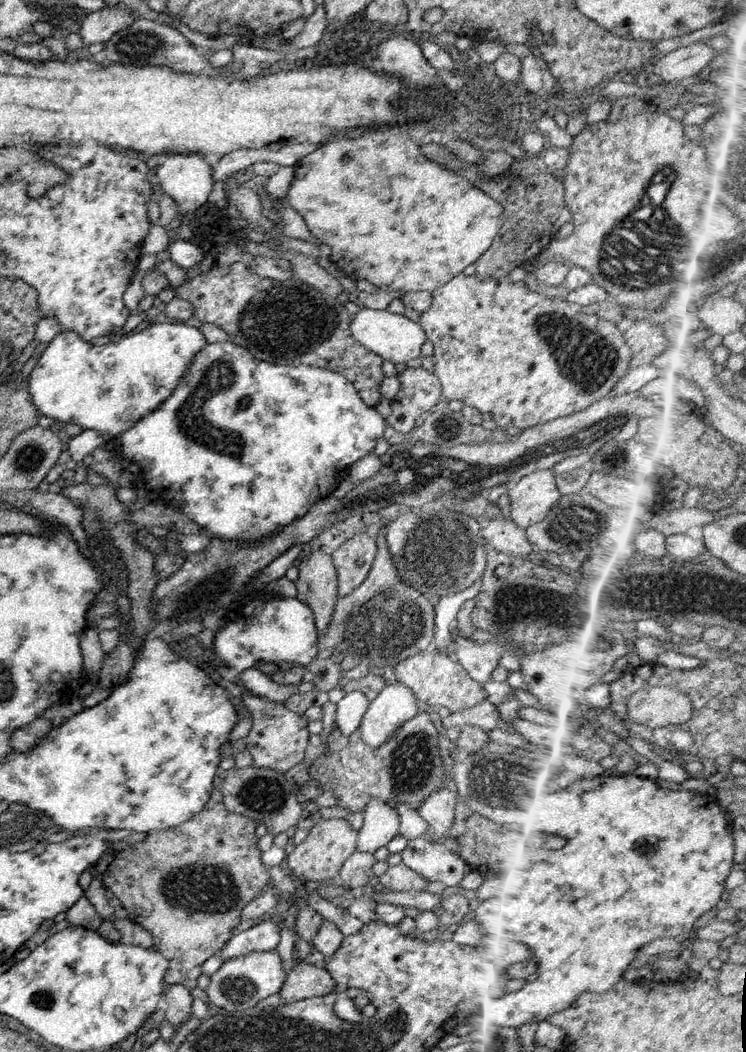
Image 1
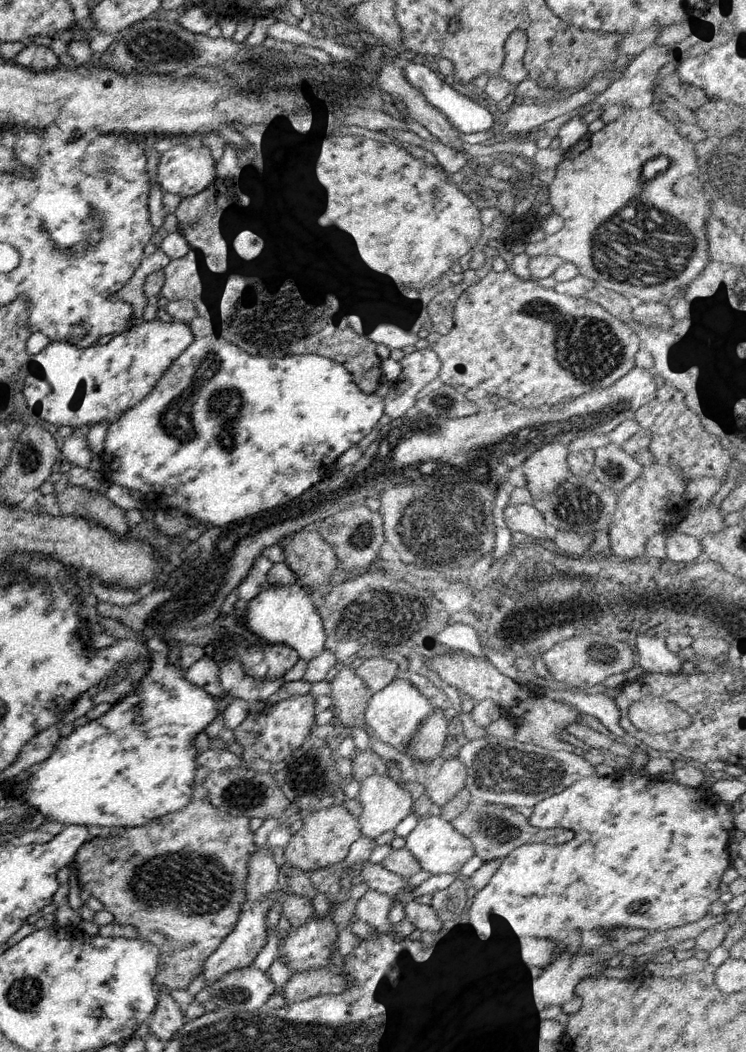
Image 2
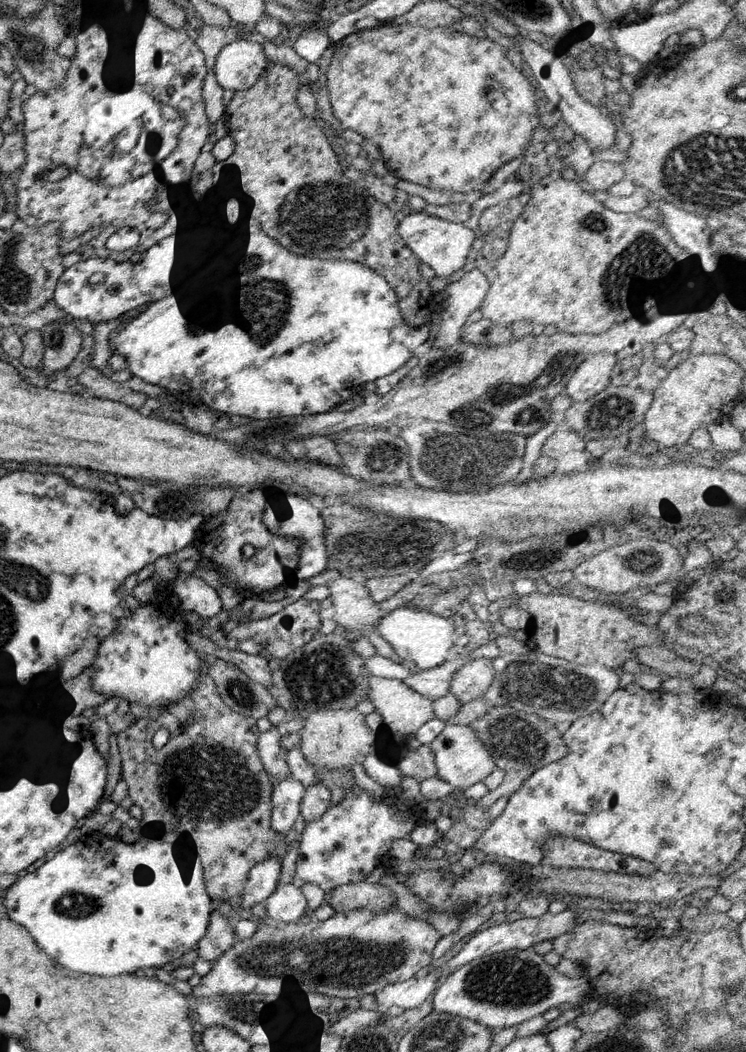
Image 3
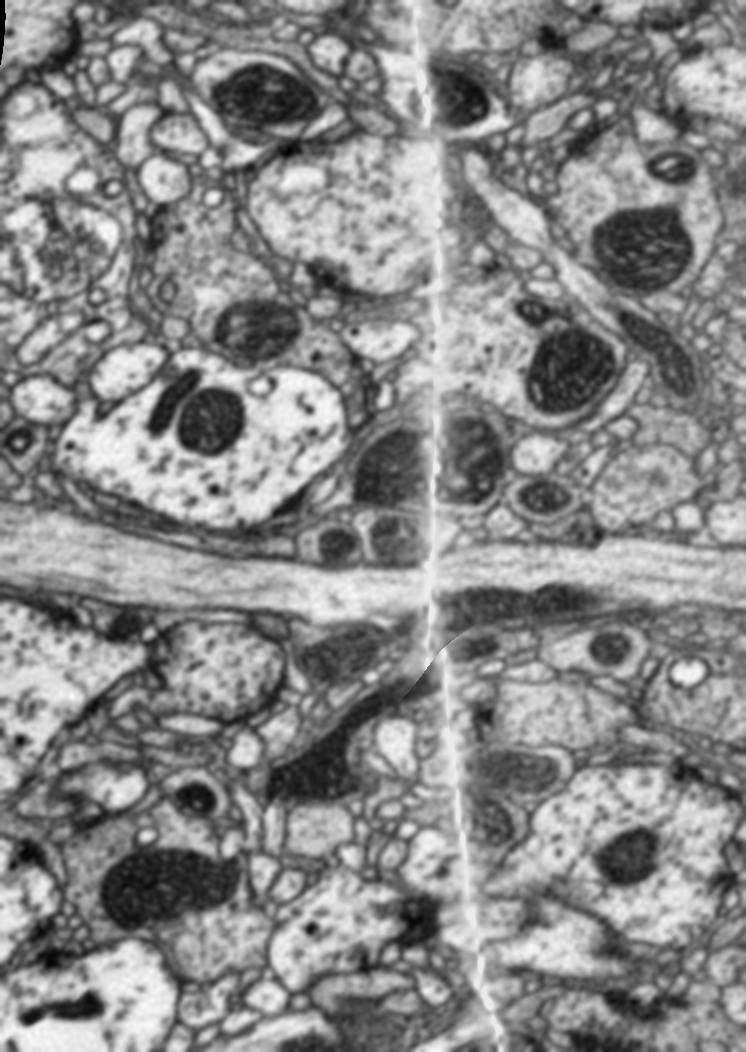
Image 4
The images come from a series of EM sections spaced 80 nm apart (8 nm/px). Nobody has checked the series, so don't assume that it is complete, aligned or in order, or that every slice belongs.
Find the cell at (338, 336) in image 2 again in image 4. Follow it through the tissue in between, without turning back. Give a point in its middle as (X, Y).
(234, 304)

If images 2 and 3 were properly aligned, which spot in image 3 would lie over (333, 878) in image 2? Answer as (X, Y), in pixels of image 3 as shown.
(356, 783)

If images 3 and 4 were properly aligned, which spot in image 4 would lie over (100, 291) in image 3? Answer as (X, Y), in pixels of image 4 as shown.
(57, 401)

